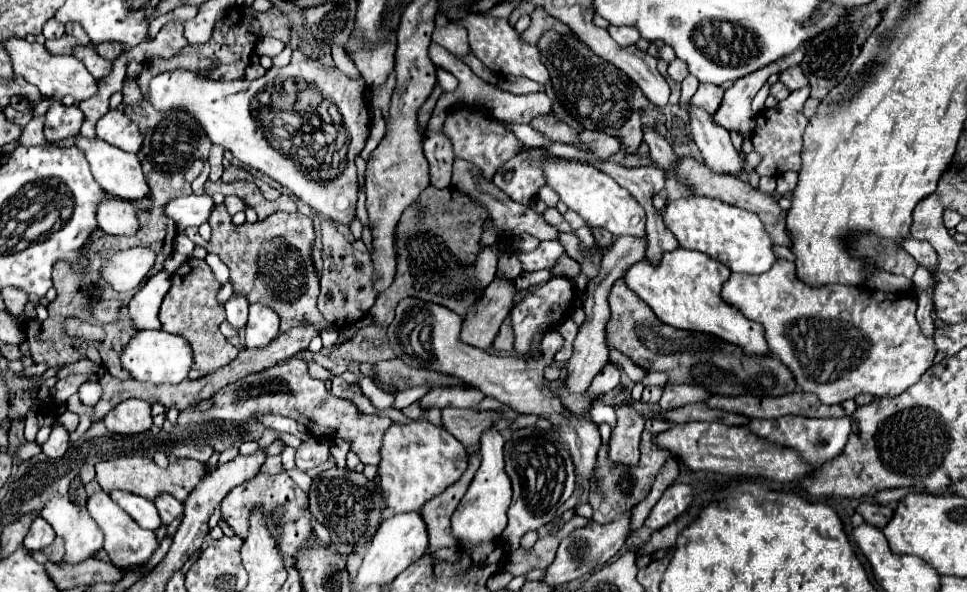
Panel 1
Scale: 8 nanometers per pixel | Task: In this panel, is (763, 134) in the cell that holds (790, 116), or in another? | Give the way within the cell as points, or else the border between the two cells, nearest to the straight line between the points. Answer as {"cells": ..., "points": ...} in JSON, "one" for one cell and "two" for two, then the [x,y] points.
{"cells":"one","points":[[776,121]]}

